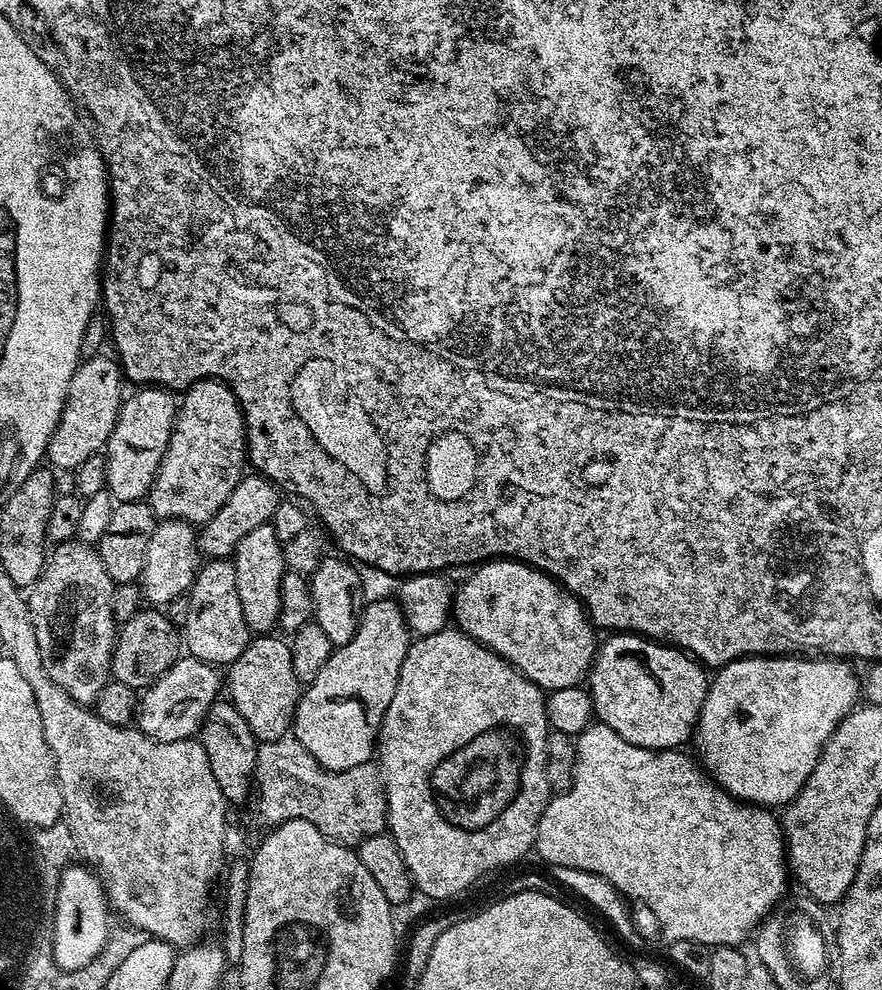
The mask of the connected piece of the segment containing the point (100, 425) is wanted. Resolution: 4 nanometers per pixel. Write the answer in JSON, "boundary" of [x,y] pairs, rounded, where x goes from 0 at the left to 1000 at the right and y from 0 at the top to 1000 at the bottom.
{"boundary":[[[115,358],[101,364],[95,364],[86,371],[86,377],[79,382],[77,401],[73,407],[73,413],[68,419],[66,430],[61,434],[61,438],[54,447],[52,458],[53,468],[58,470],[59,473],[85,474],[93,467],[98,467],[98,463],[110,460],[110,458],[121,449],[125,438],[134,426],[136,409],[139,408],[143,403],[143,395],[141,396],[143,381],[135,367],[133,367],[126,359],[124,360],[125,361],[122,361],[121,358]]]}

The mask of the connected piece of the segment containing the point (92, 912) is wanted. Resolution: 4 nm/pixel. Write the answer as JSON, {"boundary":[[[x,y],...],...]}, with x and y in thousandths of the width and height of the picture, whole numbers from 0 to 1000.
{"boundary":[[[80,875],[74,876],[68,885],[59,939],[59,967],[69,981],[100,975],[115,962],[125,940],[125,915],[117,890],[101,876]]]}

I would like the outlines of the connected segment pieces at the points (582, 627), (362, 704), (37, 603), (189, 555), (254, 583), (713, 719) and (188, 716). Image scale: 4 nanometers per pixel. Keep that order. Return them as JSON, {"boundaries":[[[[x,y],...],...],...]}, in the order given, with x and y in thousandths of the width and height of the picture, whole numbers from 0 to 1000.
{"boundaries":[[[[559,564],[545,569],[536,578],[540,579],[523,594],[520,591],[516,595],[512,604],[510,622],[516,633],[565,661],[575,671],[582,671],[611,695],[627,699],[654,694],[666,684],[678,654],[678,638],[667,625],[662,611],[647,598],[641,598],[620,578],[611,578],[587,566]]],[[[448,605],[412,611],[401,644],[384,652],[370,673],[361,677],[361,685],[341,698],[331,739],[370,778],[397,778],[423,767],[433,725],[442,705],[447,705],[464,649],[463,630]]],[[[78,547],[75,549],[65,549],[58,555],[57,561],[53,563],[50,571],[49,578],[43,583],[40,590],[36,591],[29,602],[32,607],[32,619],[36,625],[36,631],[39,632],[39,640],[43,644],[43,653],[48,657],[50,678],[53,679],[54,684],[57,684],[71,699],[79,701],[79,705],[84,705],[90,711],[96,713],[108,712],[112,699],[122,692],[125,684],[127,683],[127,658],[130,657],[134,637],[134,627],[132,627],[127,619],[128,597],[129,591],[127,585],[125,584],[125,580],[120,580],[120,572],[116,572],[116,564],[113,563],[112,557],[103,549]]],[[[181,525],[175,539],[170,539],[170,552],[166,552],[166,568],[156,587],[160,603],[172,612],[186,612],[204,601],[205,605],[221,588],[228,570],[223,534],[210,525]]],[[[307,527],[283,535],[265,559],[270,604],[274,608],[274,620],[282,635],[290,640],[304,640],[314,633],[317,625],[317,593],[324,577],[320,547]]],[[[890,661],[888,663],[845,663],[841,667],[830,667],[828,670],[820,672],[815,676],[813,683],[806,684],[803,692],[803,700],[798,706],[798,711],[794,715],[794,724],[789,730],[787,740],[787,753],[794,759],[791,763],[793,771],[799,780],[821,797],[833,806],[845,812],[855,812],[863,816],[872,818],[883,817],[885,814],[892,814],[899,806],[901,806],[909,798],[909,794],[914,790],[914,786],[918,786],[918,782],[925,773],[925,767],[930,765],[930,758],[934,751],[943,744],[944,737],[950,734],[957,724],[972,714],[973,708],[977,703],[977,687],[971,679],[965,675],[963,668],[957,665],[917,665],[912,661]]],[[[209,661],[172,691],[162,696],[153,717],[152,731],[171,747],[202,749],[217,747],[226,740],[227,732],[236,726],[236,719],[252,699],[252,683],[241,672]]]]}

